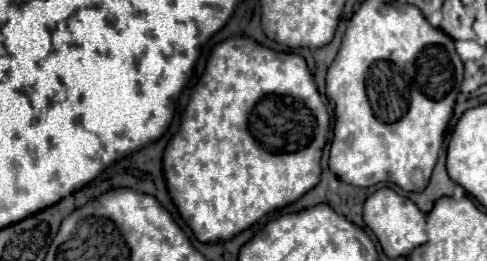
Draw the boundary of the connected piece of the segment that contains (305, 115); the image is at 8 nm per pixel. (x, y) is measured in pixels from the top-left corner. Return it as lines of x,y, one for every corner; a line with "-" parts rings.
246,36
228,38
212,50
180,130
164,150
162,168
168,192
200,242
232,240
262,216
296,202
320,182
320,158
329,132
328,110
302,56
274,52

